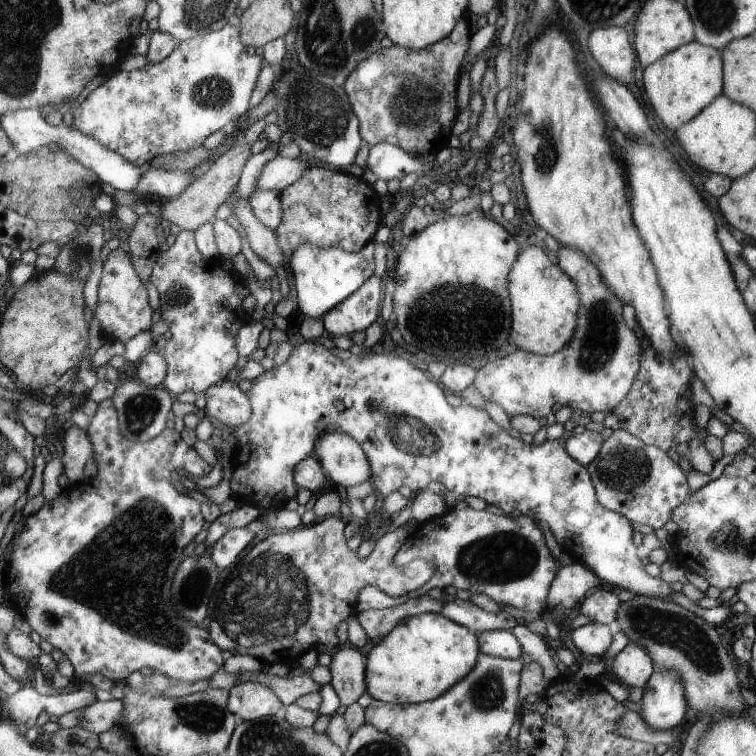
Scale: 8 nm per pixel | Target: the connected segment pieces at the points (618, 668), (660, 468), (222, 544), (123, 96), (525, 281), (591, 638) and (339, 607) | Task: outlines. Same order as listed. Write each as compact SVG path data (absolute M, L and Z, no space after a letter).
M629 642L619 654L614 656L610 672L614 674L616 681L627 689L644 689L656 671L650 654L642 646Z
M615 430L604 440L601 452L590 462L590 478L597 491L598 502L608 510L619 512L634 524L650 524L662 528L673 517L673 511L688 500L688 480L661 446L647 445L642 439L622 430Z
M246 526L227 532L212 545L212 559L220 570L226 572L231 564L234 564L240 552L248 548L248 544L254 540L256 533L246 530Z
M228 24L218 30L210 32L210 34L204 34L204 36L200 36L200 38L184 40L184 42L180 42L178 46L174 48L173 52L162 60L162 62L156 64L147 63L143 69L129 72L117 69L110 76L107 76L106 81L93 90L86 99L84 99L81 106L74 110L74 120L72 120L70 128L76 128L76 130L82 131L82 134L88 134L90 138L96 138L104 148L117 152L120 156L124 156L126 160L129 160L133 165L137 166L142 166L142 164L150 161L152 158L166 153L186 154L188 150L200 148L200 144L202 144L212 132L224 128L228 122L232 123L232 120L238 120L238 118L242 117L242 114L246 113L250 95L256 86L256 80L258 79L258 70L260 70L260 66L262 66L262 60L260 60L260 58L262 58L262 56L250 56L250 54L244 52L240 28L238 28L238 26Z
M527 247L518 254L510 270L510 298L514 306L514 326L510 338L518 349L532 354L551 355L562 350L576 330L576 312L580 308L580 294L569 275L548 258L542 248Z
M590 623L571 631L574 646L588 658L602 660L612 643L612 632L608 625Z
M326 517L310 526L302 525L299 529L279 531L268 536L250 552L236 562L232 572L225 573L224 582L213 600L210 634L227 655L248 655L257 658L266 666L277 659L288 658L296 664L299 658L312 648L321 644L336 648L336 626L354 614L356 596L368 585L377 585L391 597L401 597L426 584L436 570L434 562L413 560L404 566L396 566L392 560L401 550L407 538L408 526L404 523L395 531L380 533L370 556L361 557L356 551L346 546L344 524L338 517Z

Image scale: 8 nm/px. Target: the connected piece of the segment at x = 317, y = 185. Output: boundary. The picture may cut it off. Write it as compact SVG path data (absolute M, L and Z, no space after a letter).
M310 167L296 182L281 192L282 222L273 231L286 258L285 269L289 273L291 287L294 286L294 279L289 268L290 256L302 244L312 244L318 248L336 246L346 251L358 252L368 245L380 228L380 196L362 180L362 176Z

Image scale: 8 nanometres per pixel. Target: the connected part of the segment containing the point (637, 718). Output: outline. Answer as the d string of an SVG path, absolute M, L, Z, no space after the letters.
M630 705L626 709L626 714L622 714L618 734L622 734L624 738L642 741L651 745L666 744L668 747L672 746L680 735L677 727L672 728L672 730L664 730L664 732L654 732L650 726L646 726L639 710Z

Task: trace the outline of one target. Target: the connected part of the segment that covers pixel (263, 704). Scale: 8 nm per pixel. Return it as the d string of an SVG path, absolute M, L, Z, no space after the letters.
M243 682L229 690L227 706L239 721L253 721L268 715L275 715L283 704L274 690L268 686Z

